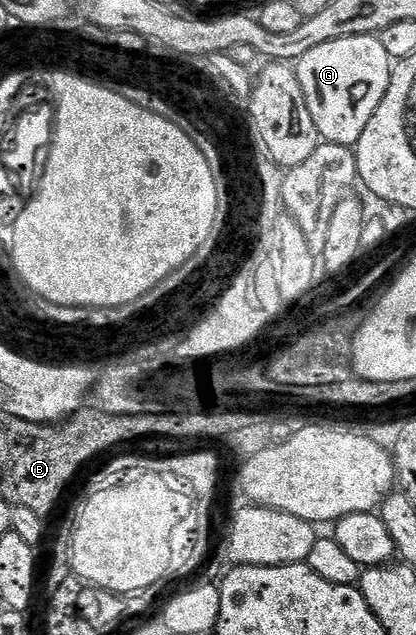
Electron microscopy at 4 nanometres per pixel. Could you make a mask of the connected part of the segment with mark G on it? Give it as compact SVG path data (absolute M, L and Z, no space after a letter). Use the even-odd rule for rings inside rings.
M371 34L319 44L319 48L311 48L307 56L295 63L303 96L307 96L307 108L311 108L311 120L315 120L315 128L324 141L356 147L363 128L367 128L367 120L375 116L375 108L379 108L387 92L393 68L394 63L387 56L380 37Z

